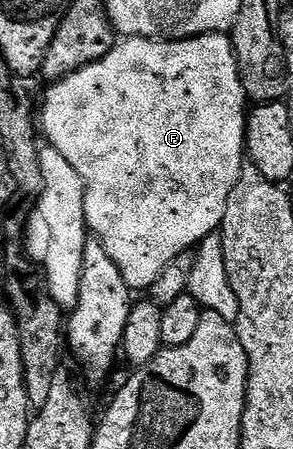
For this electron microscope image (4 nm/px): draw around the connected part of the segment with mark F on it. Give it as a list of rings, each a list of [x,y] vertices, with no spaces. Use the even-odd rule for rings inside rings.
[[[228,34],[196,35],[190,39],[126,39],[114,42],[111,53],[67,77],[56,80],[45,95],[45,104],[39,107],[39,127],[47,138],[48,146],[59,149],[63,157],[83,177],[85,186],[85,226],[92,238],[100,241],[107,249],[111,261],[119,265],[123,281],[134,292],[152,288],[153,282],[184,251],[193,251],[207,236],[214,234],[227,213],[227,197],[239,181],[242,163],[246,162],[245,121],[247,118],[247,100],[241,84],[240,71],[237,68],[236,53]]]

